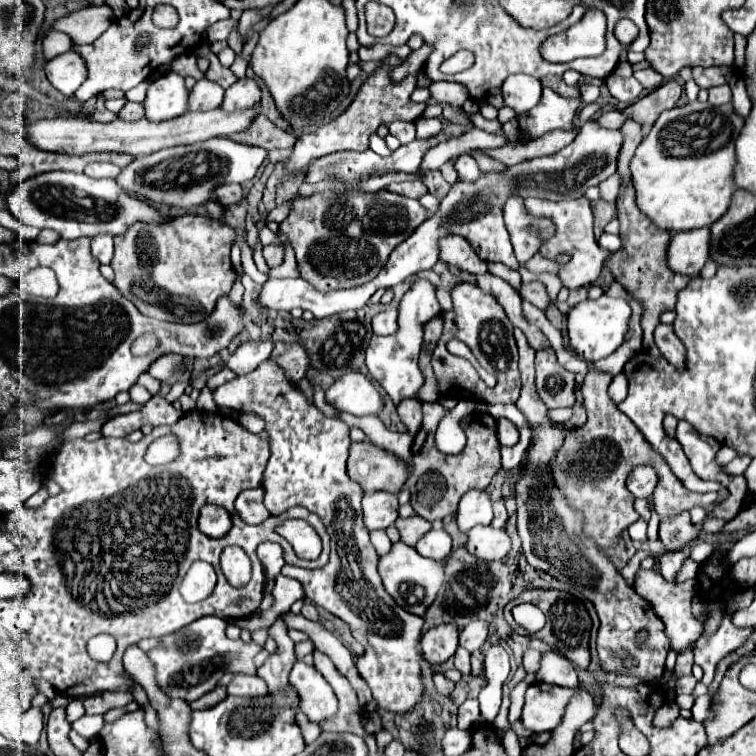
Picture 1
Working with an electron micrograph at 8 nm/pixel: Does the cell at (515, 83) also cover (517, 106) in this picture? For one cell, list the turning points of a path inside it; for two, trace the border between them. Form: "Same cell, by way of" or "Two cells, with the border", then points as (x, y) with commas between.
Same cell, by way of (524, 95)

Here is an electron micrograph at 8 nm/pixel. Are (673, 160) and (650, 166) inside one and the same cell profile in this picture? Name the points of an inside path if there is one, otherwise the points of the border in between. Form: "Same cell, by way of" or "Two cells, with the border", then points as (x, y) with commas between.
Same cell, by way of (662, 168)

